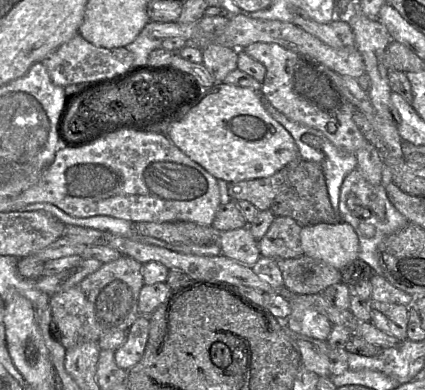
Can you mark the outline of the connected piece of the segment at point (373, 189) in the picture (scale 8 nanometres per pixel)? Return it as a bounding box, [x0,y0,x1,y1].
[337,167,408,272]

